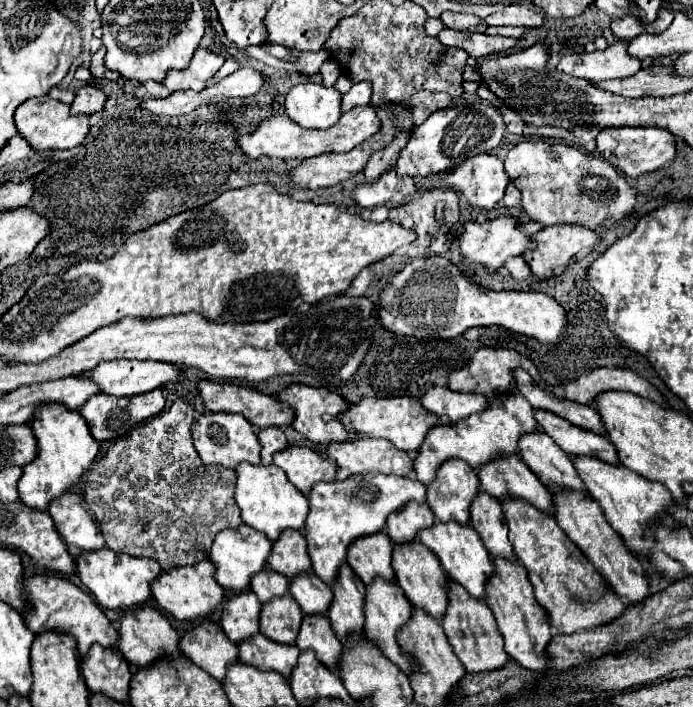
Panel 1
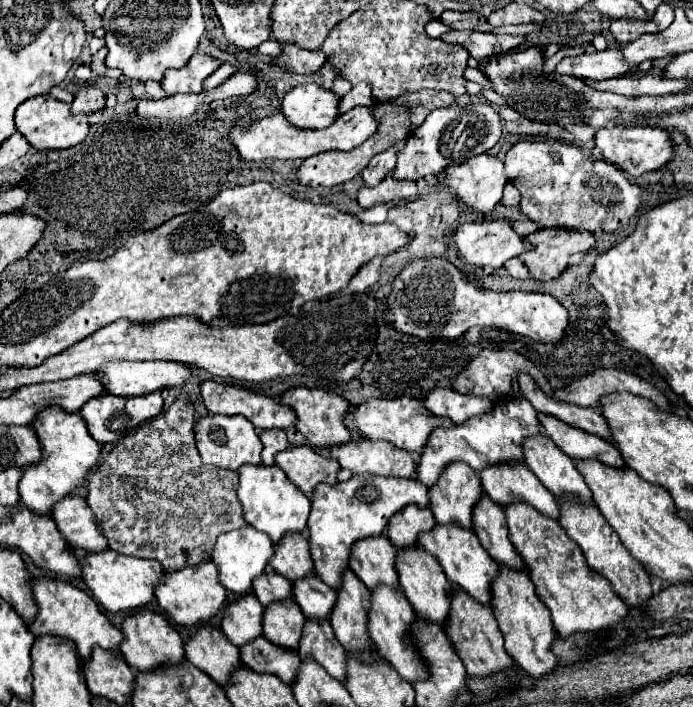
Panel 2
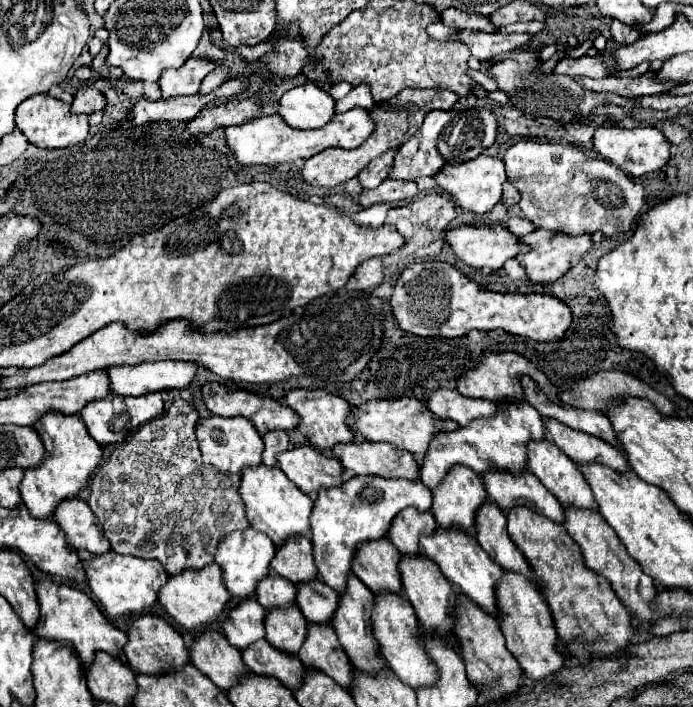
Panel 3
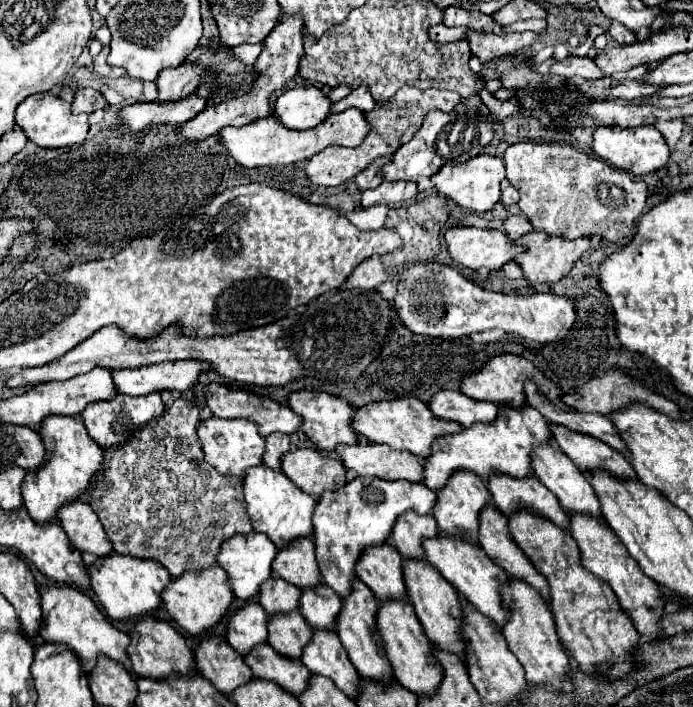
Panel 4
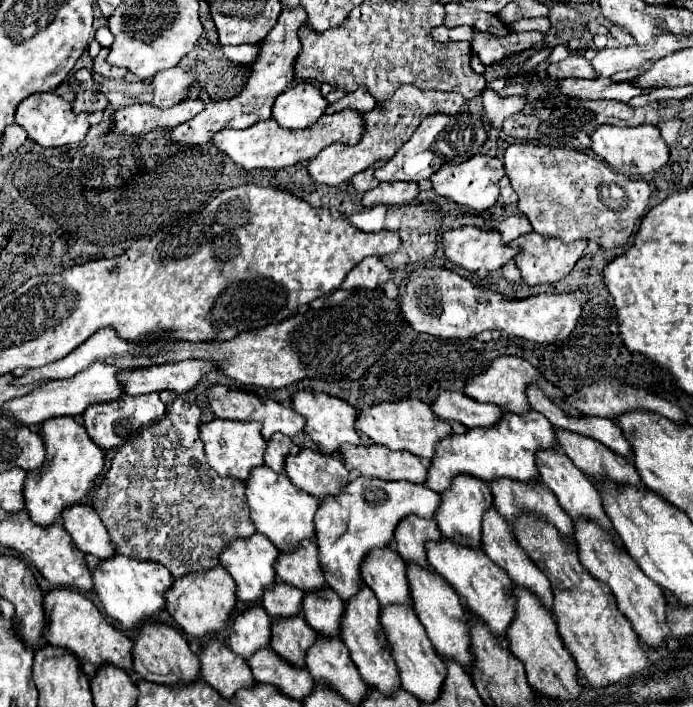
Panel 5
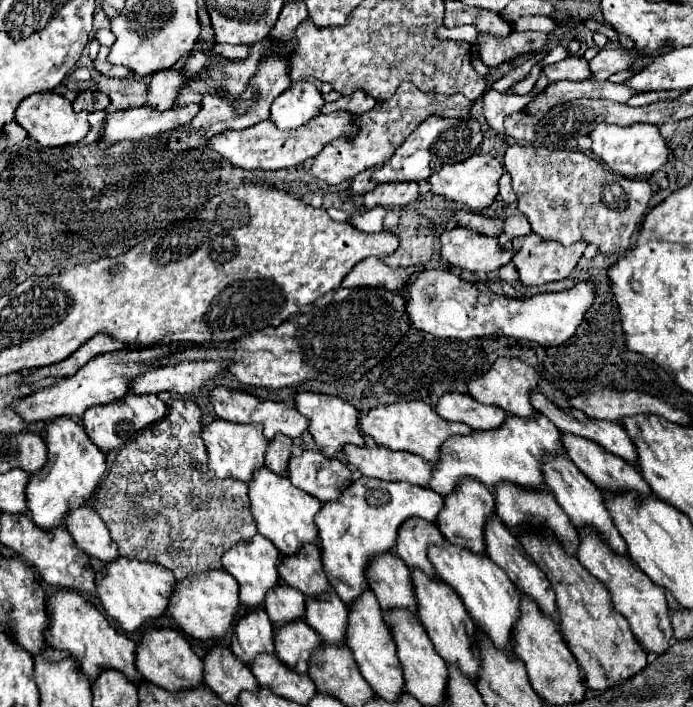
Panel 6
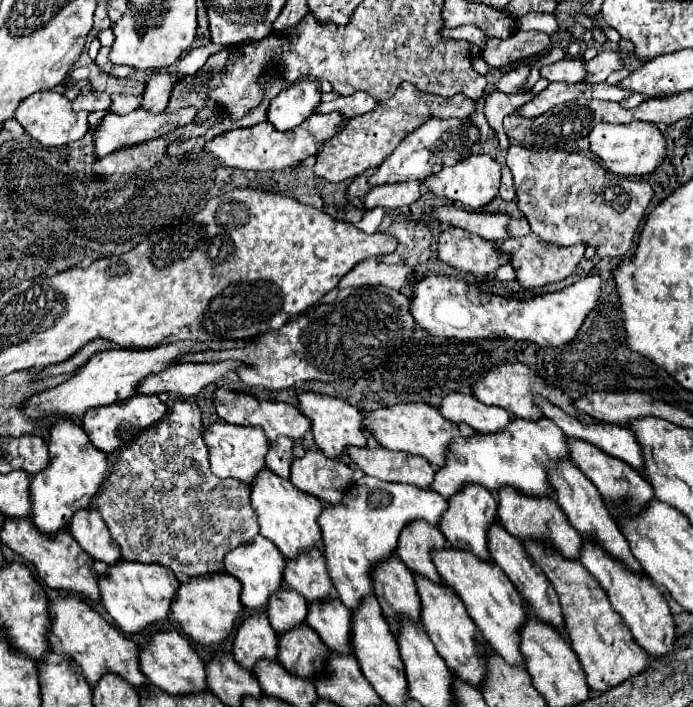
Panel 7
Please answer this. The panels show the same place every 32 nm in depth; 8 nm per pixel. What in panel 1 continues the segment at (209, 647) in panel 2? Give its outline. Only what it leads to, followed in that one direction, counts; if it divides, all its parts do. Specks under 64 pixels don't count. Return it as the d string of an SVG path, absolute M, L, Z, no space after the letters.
M210 622L198 624L180 640L180 650L198 668L206 670L212 678L224 680L228 666L238 662L238 646L224 636L222 628Z

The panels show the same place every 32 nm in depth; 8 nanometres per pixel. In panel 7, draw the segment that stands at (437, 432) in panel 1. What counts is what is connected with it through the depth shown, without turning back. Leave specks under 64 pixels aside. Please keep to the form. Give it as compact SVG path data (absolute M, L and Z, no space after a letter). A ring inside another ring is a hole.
M514 418L500 434L478 434L466 440L452 440L446 464L434 476L432 490L440 492L446 500L464 490L468 484L478 484L490 492L500 492L508 486L524 496L552 498L556 492L548 480L548 468L564 460L570 460L570 452L562 428L552 424L548 418L542 418L540 422ZM542 432L548 432L548 436Z

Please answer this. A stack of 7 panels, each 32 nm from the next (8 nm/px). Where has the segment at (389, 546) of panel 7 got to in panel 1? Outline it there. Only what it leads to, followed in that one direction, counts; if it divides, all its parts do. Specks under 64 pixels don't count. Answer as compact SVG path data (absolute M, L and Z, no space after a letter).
M354 474L344 482L320 482L310 492L310 514L306 518L306 540L312 558L312 570L328 586L336 582L338 570L346 564L350 544L360 536L378 534L384 530L386 518L404 508L408 502L426 502L426 486L416 478L384 476L384 474Z

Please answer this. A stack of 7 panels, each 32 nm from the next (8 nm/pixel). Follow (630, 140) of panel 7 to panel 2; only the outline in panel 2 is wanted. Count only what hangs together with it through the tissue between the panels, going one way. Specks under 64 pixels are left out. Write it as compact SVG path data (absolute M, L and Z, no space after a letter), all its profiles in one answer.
M652 126L600 128L596 132L594 142L596 142L598 152L604 156L604 160L608 160L610 164L628 172L634 178L662 168L672 158L672 140L668 138L668 132L662 128L652 128Z

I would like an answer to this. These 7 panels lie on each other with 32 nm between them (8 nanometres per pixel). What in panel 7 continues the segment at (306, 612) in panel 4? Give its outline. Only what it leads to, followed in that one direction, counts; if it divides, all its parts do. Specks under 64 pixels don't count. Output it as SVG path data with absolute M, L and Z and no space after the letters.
M330 596L318 604L308 606L306 624L318 632L324 644L338 654L354 654L352 650L352 612L344 604Z

